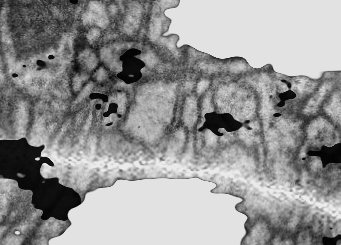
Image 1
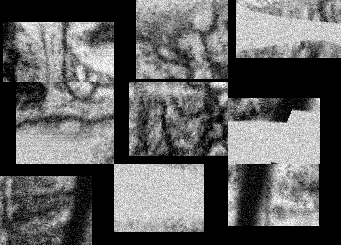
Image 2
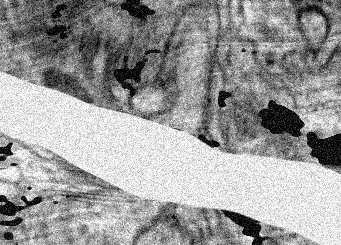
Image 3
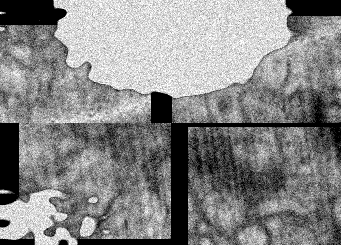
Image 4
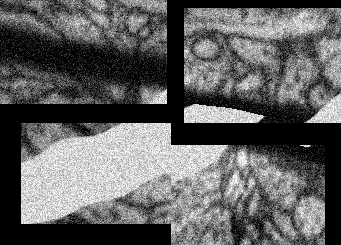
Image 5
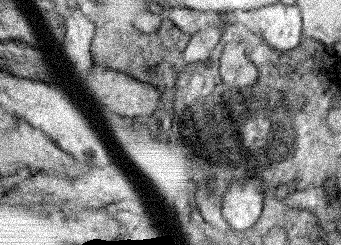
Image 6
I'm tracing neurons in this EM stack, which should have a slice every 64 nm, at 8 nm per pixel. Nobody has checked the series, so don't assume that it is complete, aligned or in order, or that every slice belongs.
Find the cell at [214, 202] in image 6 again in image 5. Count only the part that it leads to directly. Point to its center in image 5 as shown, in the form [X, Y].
[285, 223]

